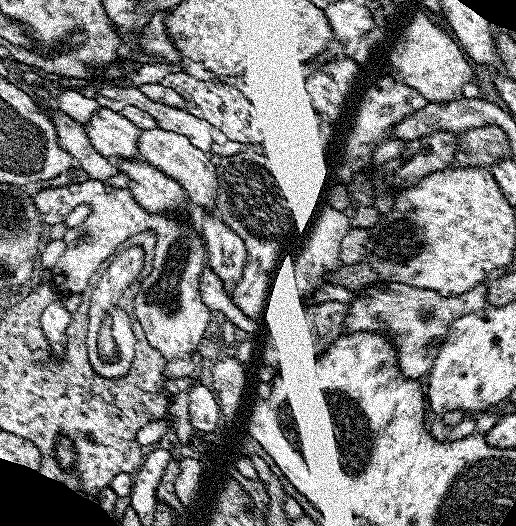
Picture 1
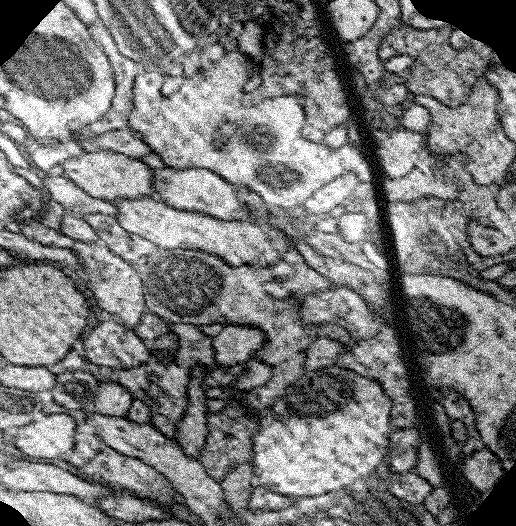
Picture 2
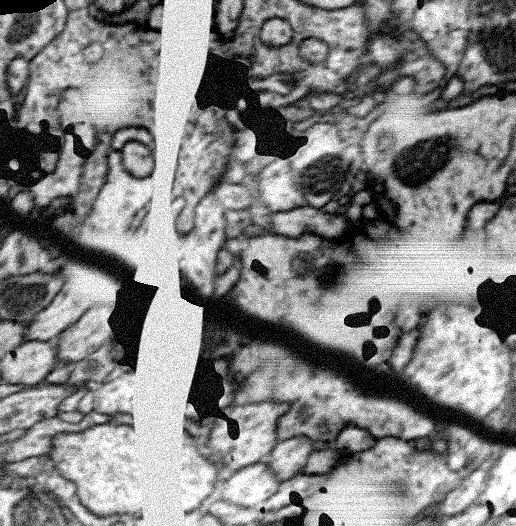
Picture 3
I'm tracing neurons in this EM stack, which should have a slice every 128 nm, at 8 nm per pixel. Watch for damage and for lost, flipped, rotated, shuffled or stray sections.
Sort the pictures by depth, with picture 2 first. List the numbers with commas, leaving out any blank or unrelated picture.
2, 1, 3

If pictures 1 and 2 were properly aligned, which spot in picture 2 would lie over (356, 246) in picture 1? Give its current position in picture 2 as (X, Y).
(305, 372)

